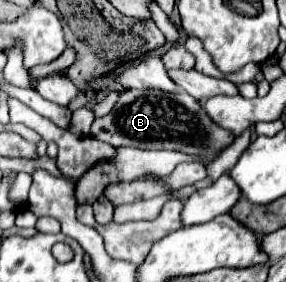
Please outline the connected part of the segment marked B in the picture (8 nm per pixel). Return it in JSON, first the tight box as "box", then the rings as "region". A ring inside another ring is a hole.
{"box":[93,89,233,161],"region":[[[127,89],[111,115],[93,121],[93,137],[113,147],[127,145],[137,149],[173,149],[189,155],[203,155],[207,161],[233,141],[233,133],[213,125],[203,105],[181,89],[171,93],[155,89]]]}

